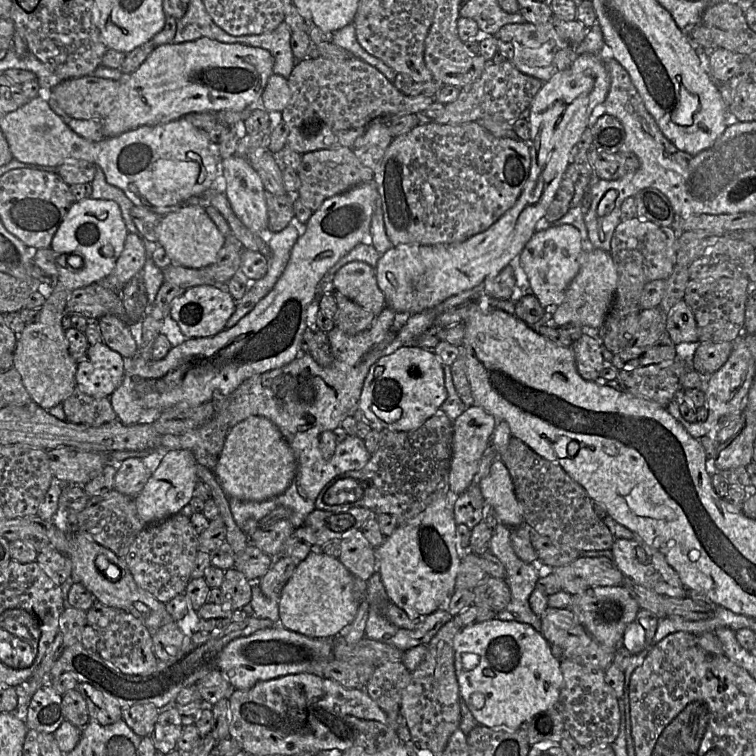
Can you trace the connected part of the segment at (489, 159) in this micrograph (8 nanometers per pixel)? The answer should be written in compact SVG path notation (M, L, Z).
M422 121L406 134L393 138L380 165L374 171L373 182L381 201L384 225L388 239L394 246L402 244L451 244L465 241L487 230L516 203L528 180L530 165L530 145L519 138L495 137L476 121L452 125L438 124L434 121Z

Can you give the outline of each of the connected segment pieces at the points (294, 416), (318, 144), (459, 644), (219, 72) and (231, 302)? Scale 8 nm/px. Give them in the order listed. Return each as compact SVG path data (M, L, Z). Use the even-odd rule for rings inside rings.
M385 306L380 314L375 317L369 329L355 335L346 334L337 327L334 327L327 333L327 338L334 356L333 363L330 366L322 367L310 354L305 354L302 357L295 358L285 366L254 375L246 379L235 391L226 397L209 401L215 402L215 413L211 420L184 434L162 435L161 444L152 451L187 449L194 454L197 463L213 471L224 447L226 437L234 426L250 416L262 416L269 419L279 429L295 455L297 464L295 477L283 493L267 500L242 501L229 497L228 503L235 523L247 536L253 535L258 529L259 520L278 506L288 507L291 510L288 519L294 528L300 527L304 524L307 515L315 509L316 499L327 484L344 473L362 469L372 456L367 451L363 439L356 435L348 435L343 442L337 444L334 455L330 459L325 459L319 448L319 440L322 432L334 431L337 427L341 426L344 418L348 415L353 416L354 410L358 408L358 401L362 393L363 384L369 372L366 370L380 358L380 353L370 356L369 350L373 345L382 341L390 331L395 313L389 306Z
M321 56L316 59L298 60L288 77L288 84L291 97L282 111L282 121L289 128L286 147L300 154L320 149L352 148L356 139L364 134L372 122L399 118L408 114L421 114L435 101L432 96L405 95L375 67L356 57L331 59Z
M497 618L480 622L462 628L454 637L453 649L460 696L478 725L514 731L536 714L558 703L563 684L560 659L553 656L551 644L532 626Z
M203 37L184 43L159 45L134 73L123 74L111 112L103 119L105 138L116 137L143 125L164 124L193 112L242 111L260 105L261 95L273 73L269 51L240 43L223 43Z
M200 285L184 290L183 294L173 301L170 316L186 339L208 338L225 329L235 307L236 301L226 290L220 290L213 285Z

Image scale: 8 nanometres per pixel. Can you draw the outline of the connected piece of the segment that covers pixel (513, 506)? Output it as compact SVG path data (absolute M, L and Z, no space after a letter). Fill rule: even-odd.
M501 458L493 462L479 487L486 503L495 509L499 522L511 529L525 522L525 513L516 496L510 472Z

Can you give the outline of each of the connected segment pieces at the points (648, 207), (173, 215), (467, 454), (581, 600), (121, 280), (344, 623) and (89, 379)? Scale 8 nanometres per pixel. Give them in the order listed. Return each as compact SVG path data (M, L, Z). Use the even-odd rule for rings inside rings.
M655 188L640 190L635 196L637 218L648 220L660 226L671 226L675 212L668 197Z
M195 205L183 206L163 216L156 229L157 244L163 247L173 261L172 265L202 269L211 266L225 244L225 238L205 211Z
M478 405L467 406L453 421L452 458L450 466L450 490L460 495L474 482L481 457L490 442L498 420Z
M623 586L592 587L572 595L569 606L580 624L600 644L617 649L626 628L636 619L639 605Z
M128 233L124 250L116 262L113 273L105 281L116 290L122 289L133 277L141 273L146 263L147 250L143 239Z
M313 550L298 564L281 593L279 599L280 624L290 631L308 637L332 638L337 635L344 636L346 629L356 616L358 606L356 578L338 558L328 556L321 550Z
M103 342L88 347L85 356L78 362L75 373L76 387L95 398L109 397L123 382L126 360Z

